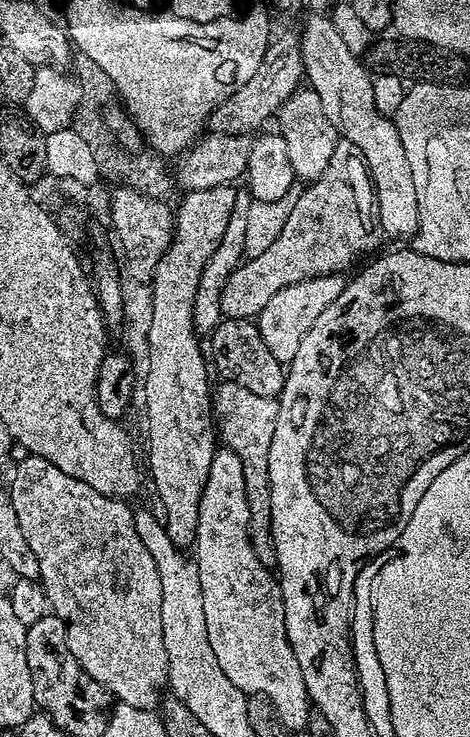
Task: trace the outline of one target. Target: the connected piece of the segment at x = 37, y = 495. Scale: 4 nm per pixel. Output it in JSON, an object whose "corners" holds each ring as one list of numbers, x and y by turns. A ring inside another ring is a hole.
{"corners":[[31,454,23,457,25,460,16,468,12,476,12,488,10,495,14,502,14,514,18,514,18,526,22,526,22,535,26,542,30,542,30,550,34,550,34,558,38,558,38,570,40,571,40,583,44,586,44,593,48,595,48,607,66,626,70,654,78,658,87,679,98,682,104,687,104,691,111,694,119,703,129,704,135,708,152,710,161,703,160,691,165,691,169,683,168,678,168,651,164,641,164,627,162,626,162,578,158,578,158,566,154,566,154,558,150,558,150,550,142,546,142,538,138,538,138,530,134,522,134,511,127,508,123,499,115,496,107,496,94,486,86,486,78,478,70,474,62,474,54,462,50,462,41,456]]}

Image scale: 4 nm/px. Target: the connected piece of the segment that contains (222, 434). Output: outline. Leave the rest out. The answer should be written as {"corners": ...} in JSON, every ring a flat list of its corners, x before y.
{"corners":[[219,385,212,397,214,427,223,447,238,454,242,462,242,475,246,477,246,502,250,506,250,546,258,554,258,562,270,569,276,568,276,547,272,529,272,495,270,494,270,442,274,442,274,426,278,422,280,402,277,397,254,394,246,386]]}

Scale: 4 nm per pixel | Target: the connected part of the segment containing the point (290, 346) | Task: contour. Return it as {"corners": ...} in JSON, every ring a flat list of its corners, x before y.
{"corners":[[340,274,314,276,278,290,278,294,274,294,270,302,266,302,258,317,258,327,266,346,270,346,270,354,274,354,280,364,291,364,294,354,298,354,302,338,310,330,310,326,318,322,318,314,322,314,322,310,326,310,326,306,330,306,330,302,334,302,338,294,342,294,345,283,345,277]]}

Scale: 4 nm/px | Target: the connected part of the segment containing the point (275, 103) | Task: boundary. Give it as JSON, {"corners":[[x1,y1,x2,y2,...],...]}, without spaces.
{"corners":[[295,31,284,32,281,36,273,35,268,41,268,49,258,70,254,70,254,75,246,81,246,86,238,86,238,90,234,90,234,94,230,94,226,102,222,102,213,110,207,118,207,127,213,133,221,132,232,135,255,133,267,125,264,123,271,116,273,119,279,113,282,102,290,96,292,91,301,87,304,79,304,63,299,35]]}

